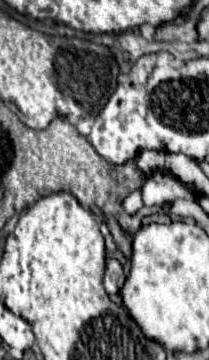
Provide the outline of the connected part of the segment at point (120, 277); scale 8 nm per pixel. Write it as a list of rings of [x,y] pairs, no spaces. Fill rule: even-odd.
[[[118,260],[106,262],[106,274],[104,274],[104,288],[108,294],[118,294],[122,290],[122,284],[126,282],[124,270]]]

